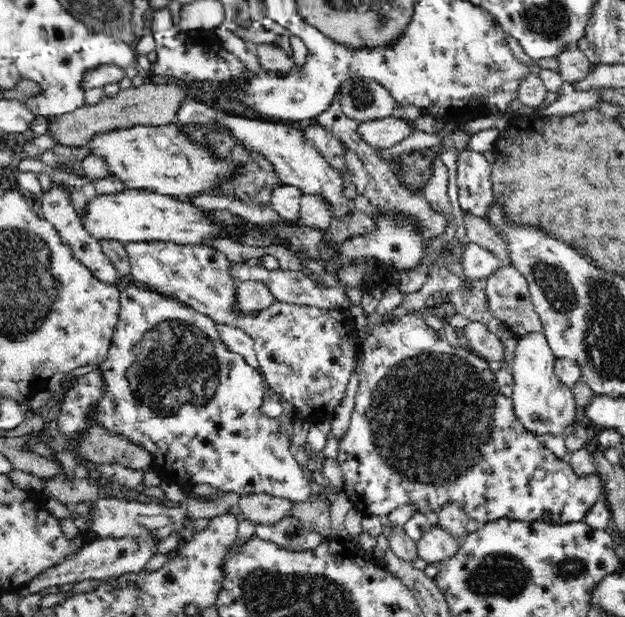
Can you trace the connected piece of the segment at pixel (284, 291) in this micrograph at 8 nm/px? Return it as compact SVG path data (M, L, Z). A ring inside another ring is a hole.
M227 261L227 272L233 283L237 282L257 282L271 292L275 302L291 305L311 305L321 308L332 308L333 310L349 310L351 306L349 298L342 290L333 287L320 288L302 272L291 270L269 270L264 266L249 266L243 262Z

